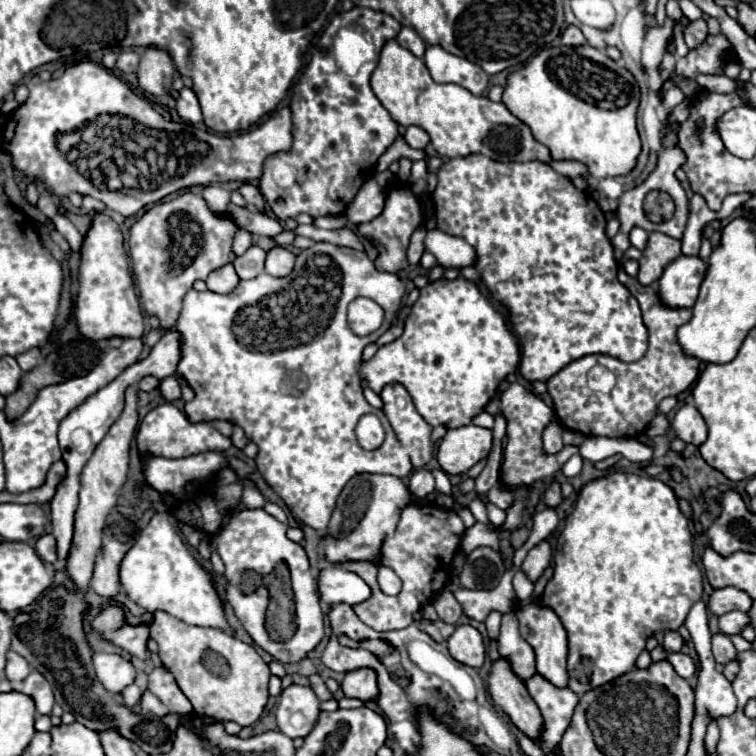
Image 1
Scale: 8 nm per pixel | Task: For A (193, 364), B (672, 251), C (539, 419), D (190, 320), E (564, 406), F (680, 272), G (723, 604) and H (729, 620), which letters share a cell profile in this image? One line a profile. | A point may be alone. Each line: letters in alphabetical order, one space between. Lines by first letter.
A D
B
C
E
F
G
H

